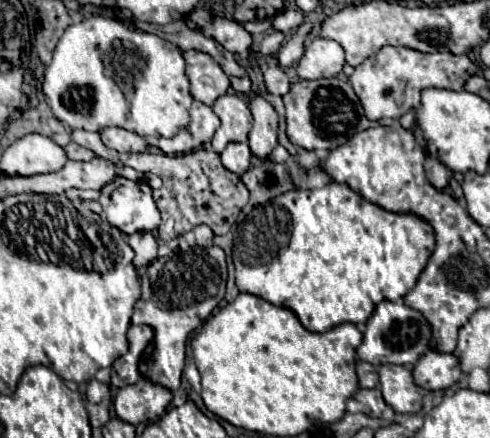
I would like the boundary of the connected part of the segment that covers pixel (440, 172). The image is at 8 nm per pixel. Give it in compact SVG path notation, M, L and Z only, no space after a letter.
M426 154L426 162L424 162L424 170L426 170L426 178L430 180L430 184L438 190L444 190L448 186L448 168L442 166L434 156Z

